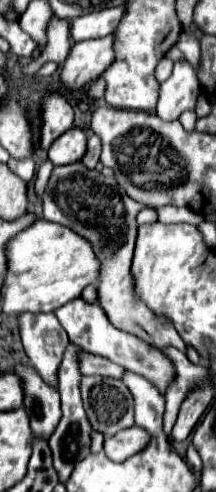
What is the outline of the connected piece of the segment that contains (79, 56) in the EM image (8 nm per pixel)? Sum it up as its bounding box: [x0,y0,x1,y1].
[59,37,113,93]

